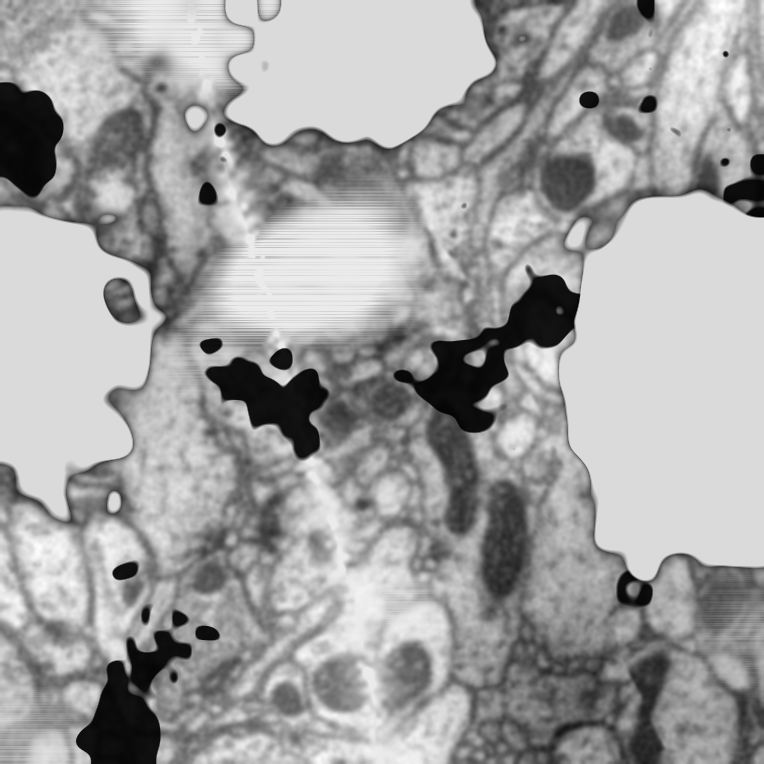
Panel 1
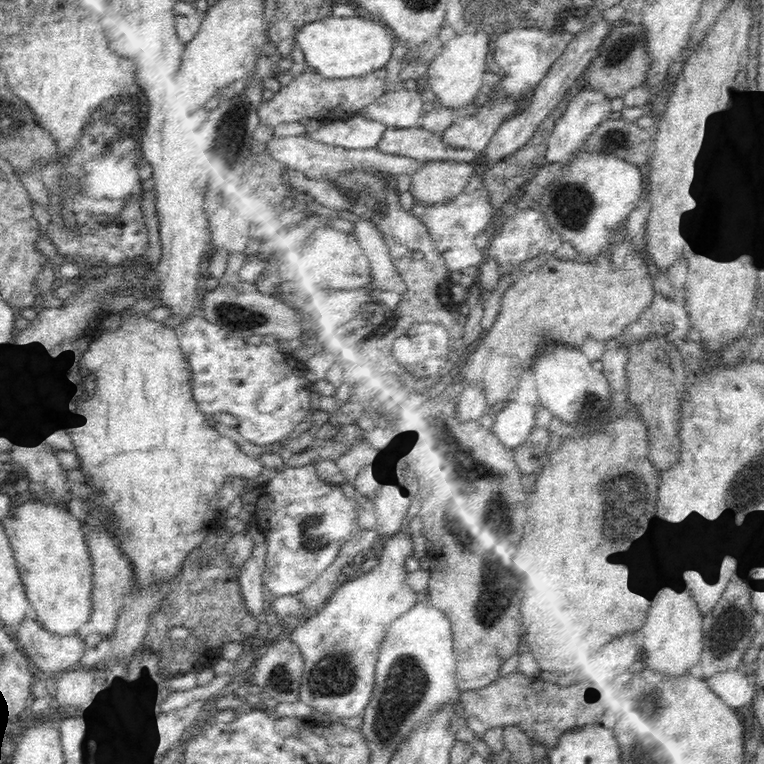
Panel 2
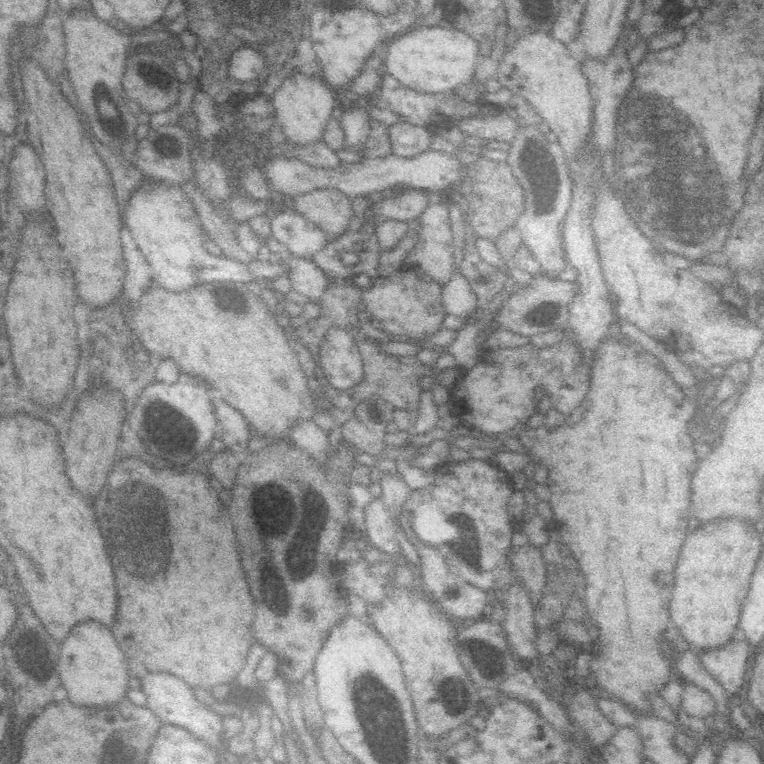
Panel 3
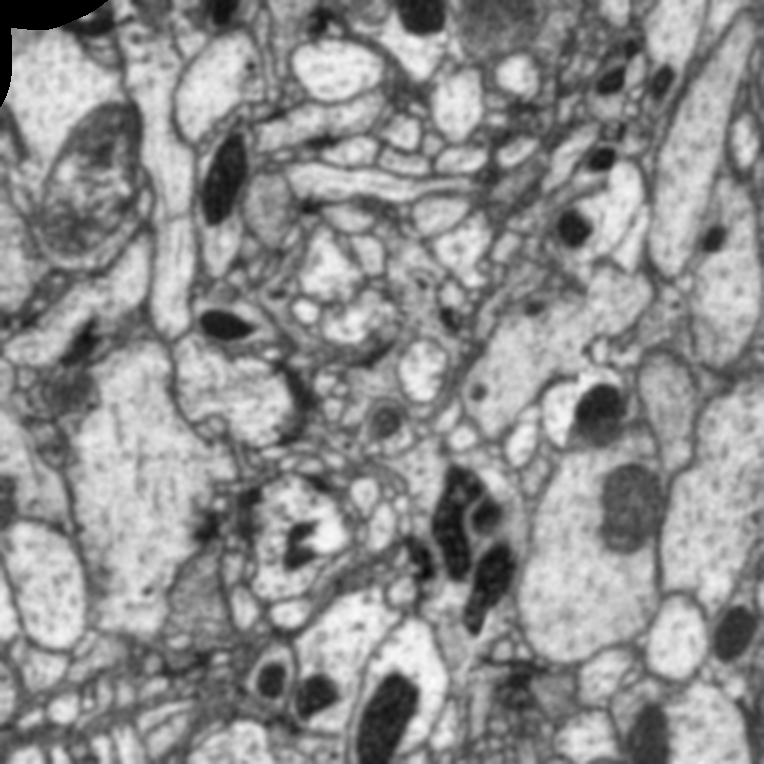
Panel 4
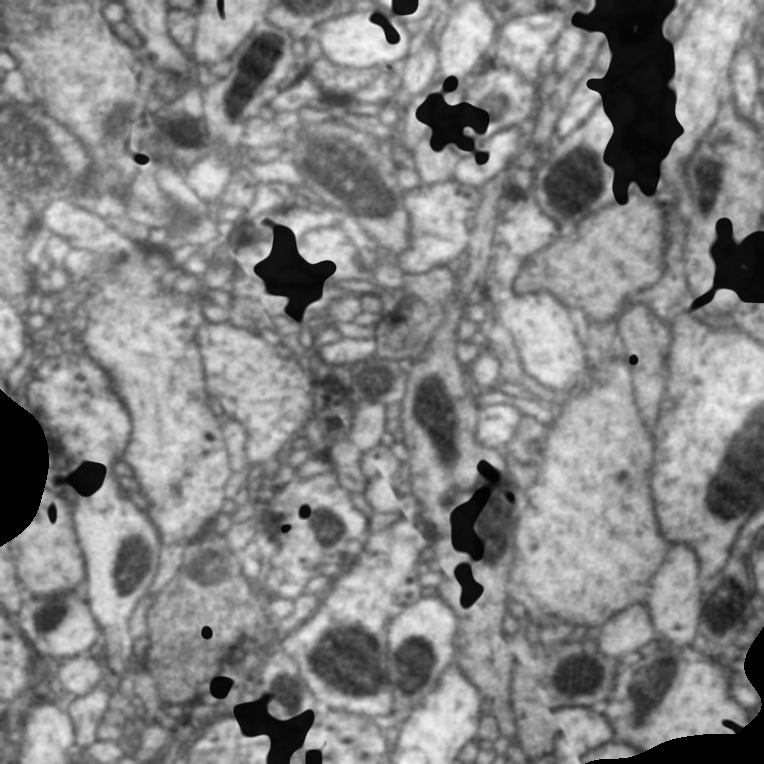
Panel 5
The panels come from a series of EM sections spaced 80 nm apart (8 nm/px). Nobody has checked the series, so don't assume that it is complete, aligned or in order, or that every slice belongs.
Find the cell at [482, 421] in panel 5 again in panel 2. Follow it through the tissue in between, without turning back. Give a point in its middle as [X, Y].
[516, 418]

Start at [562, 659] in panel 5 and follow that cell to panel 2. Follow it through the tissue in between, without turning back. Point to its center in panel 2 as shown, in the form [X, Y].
[545, 710]

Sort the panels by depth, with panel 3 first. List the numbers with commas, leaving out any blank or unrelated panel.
3, 4, 2, 1, 5

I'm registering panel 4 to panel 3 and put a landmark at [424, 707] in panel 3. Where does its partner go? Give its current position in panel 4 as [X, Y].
[336, 721]

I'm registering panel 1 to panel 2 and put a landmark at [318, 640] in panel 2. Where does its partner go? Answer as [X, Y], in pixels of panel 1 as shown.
[324, 657]

